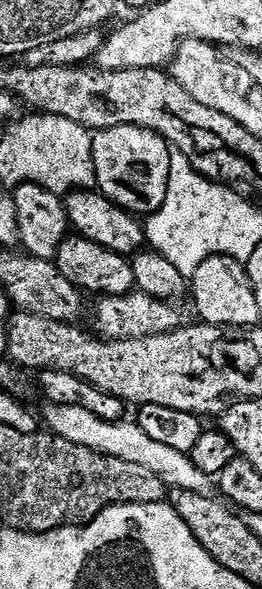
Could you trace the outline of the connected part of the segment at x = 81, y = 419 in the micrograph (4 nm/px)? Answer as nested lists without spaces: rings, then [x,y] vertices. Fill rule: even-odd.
[[[48,404],[45,407],[43,423],[47,431],[54,436],[61,436],[67,442],[76,443],[78,446],[88,447],[92,451],[101,452],[104,455],[112,455],[114,458],[125,460],[126,462],[138,463],[139,466],[146,466],[149,470],[154,470],[158,478],[164,480],[167,487],[172,490],[194,491],[200,495],[212,496],[214,492],[213,477],[202,474],[198,466],[194,466],[191,455],[187,452],[179,452],[164,446],[159,442],[154,442],[153,438],[141,430],[136,422],[106,422],[90,410],[82,410],[82,406],[58,406]]]

